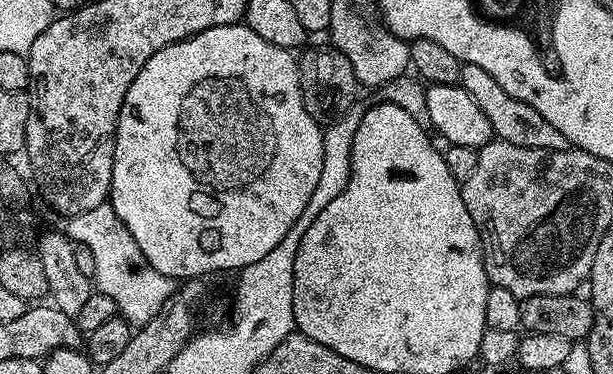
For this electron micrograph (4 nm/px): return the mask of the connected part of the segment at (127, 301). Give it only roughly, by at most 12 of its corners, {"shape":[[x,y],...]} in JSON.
{"shape":[[110,203],[66,221],[93,253],[93,284],[132,326],[163,310],[157,274]]}

